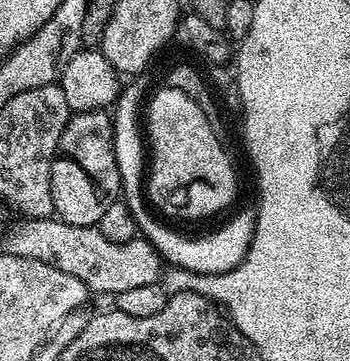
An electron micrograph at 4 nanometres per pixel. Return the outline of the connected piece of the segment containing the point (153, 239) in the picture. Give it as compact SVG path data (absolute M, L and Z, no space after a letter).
M145 74L138 75L122 87L111 112L113 151L116 154L116 163L119 165L122 201L125 200L125 204L138 228L136 231L160 252L162 259L168 265L171 263L171 266L176 269L189 270L195 274L225 274L234 270L245 259L249 245L253 241L254 228L257 222L256 211L252 207L243 208L223 226L203 236L185 236L169 228L168 223L162 222L163 224L161 224L153 218L149 212L150 207L145 203L144 192L147 174L147 148L142 128L142 110L147 93L152 87L146 76Z

